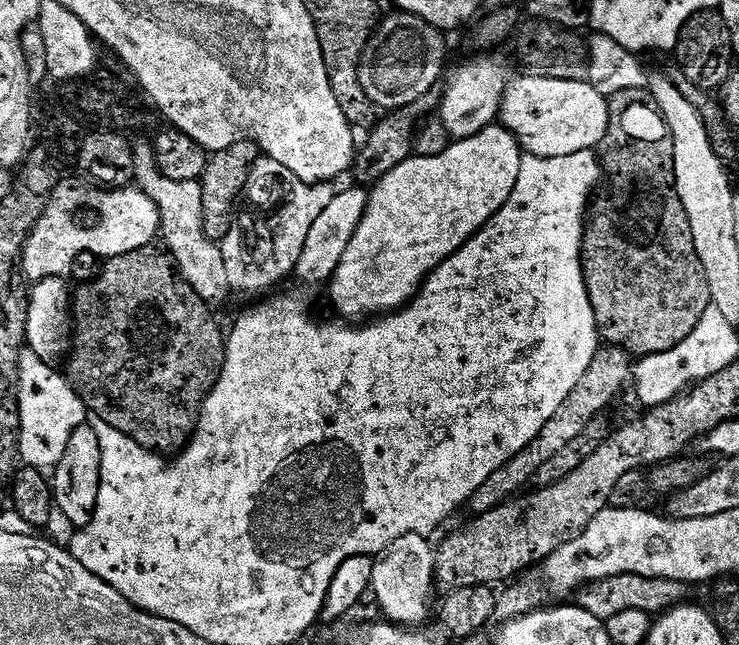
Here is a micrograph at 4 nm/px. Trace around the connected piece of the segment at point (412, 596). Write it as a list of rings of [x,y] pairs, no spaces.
[[[415,534],[399,536],[373,566],[371,595],[376,595],[381,610],[388,615],[385,617],[396,626],[420,626],[429,619],[428,603],[434,593],[436,557],[433,545],[431,548],[428,542],[425,537]]]

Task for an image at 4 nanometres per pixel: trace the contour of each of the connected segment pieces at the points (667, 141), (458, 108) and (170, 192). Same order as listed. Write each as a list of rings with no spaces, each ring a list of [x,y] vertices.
[[[661,121],[658,127],[661,136],[653,138],[652,152],[643,146],[637,153],[636,166],[624,176],[629,187],[639,191],[642,200],[652,206],[624,204],[623,209],[606,211],[604,224],[598,225],[593,232],[592,229],[585,231],[584,247],[580,249],[586,290],[596,315],[596,328],[600,331],[601,341],[614,348],[625,348],[632,358],[662,354],[678,346],[690,338],[698,322],[702,322],[702,314],[713,307],[706,270],[696,252],[692,227],[688,226],[686,216],[682,210],[666,210],[662,216],[658,216],[658,210],[654,210],[654,204],[662,202],[666,196],[682,198],[674,126]]]
[[[476,54],[469,60],[464,60],[448,76],[448,89],[443,89],[442,99],[438,109],[439,119],[444,121],[444,128],[453,141],[465,140],[478,134],[484,128],[497,123],[500,115],[500,104],[504,101],[504,92],[507,90],[510,73],[508,64],[498,54]]]
[[[144,136],[135,137],[132,153],[134,154],[135,183],[153,200],[160,211],[160,232],[163,247],[171,256],[176,269],[188,284],[209,306],[217,306],[230,293],[227,280],[227,266],[229,261],[220,253],[221,245],[206,234],[202,222],[202,190],[199,180],[175,180],[170,178],[158,166],[156,145]]]

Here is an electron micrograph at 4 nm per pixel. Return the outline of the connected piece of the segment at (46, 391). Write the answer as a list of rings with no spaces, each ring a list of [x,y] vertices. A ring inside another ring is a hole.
[[[26,348],[19,360],[20,460],[41,470],[55,469],[66,452],[66,442],[74,430],[85,425],[88,411],[67,377],[56,372],[34,352]]]

